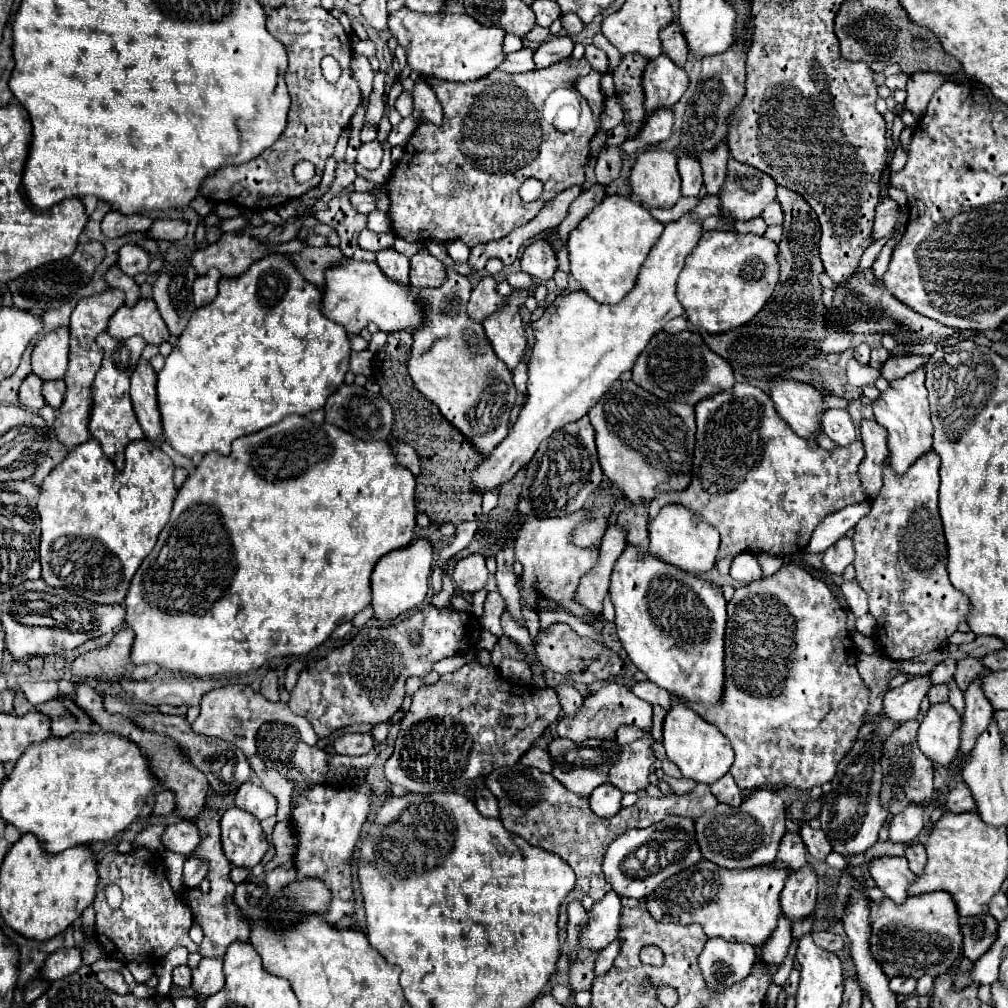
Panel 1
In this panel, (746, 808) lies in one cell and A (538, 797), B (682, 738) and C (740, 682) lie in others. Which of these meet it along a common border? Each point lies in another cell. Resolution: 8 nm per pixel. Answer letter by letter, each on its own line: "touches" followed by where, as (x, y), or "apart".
A: touches (706, 811)
B: apart
C: touches (760, 788)

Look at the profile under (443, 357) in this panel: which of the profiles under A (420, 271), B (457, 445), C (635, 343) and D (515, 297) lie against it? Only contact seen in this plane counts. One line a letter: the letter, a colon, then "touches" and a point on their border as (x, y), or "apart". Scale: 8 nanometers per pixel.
A: touches (439, 261)
B: touches (435, 403)
C: touches (499, 441)
D: touches (493, 349)

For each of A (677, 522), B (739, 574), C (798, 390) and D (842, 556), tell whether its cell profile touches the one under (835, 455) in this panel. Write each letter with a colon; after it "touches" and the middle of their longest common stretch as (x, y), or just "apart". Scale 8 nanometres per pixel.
A: touches (696, 513)
B: touches (745, 551)
C: touches (786, 421)
D: apart

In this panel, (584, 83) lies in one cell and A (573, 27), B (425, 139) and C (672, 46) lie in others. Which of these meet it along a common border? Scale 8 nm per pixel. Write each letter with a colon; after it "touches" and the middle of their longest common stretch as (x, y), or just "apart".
A: apart
B: touches (583, 97)
C: apart

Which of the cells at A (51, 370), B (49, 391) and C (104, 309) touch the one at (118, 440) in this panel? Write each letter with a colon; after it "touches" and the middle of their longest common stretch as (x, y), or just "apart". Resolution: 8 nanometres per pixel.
A: apart
B: apart
C: touches (93, 379)

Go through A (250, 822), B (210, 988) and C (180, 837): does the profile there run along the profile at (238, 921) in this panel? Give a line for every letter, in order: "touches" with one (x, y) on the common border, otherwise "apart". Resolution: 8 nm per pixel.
A: touches (221, 843)
B: touches (213, 957)
C: touches (199, 837)

